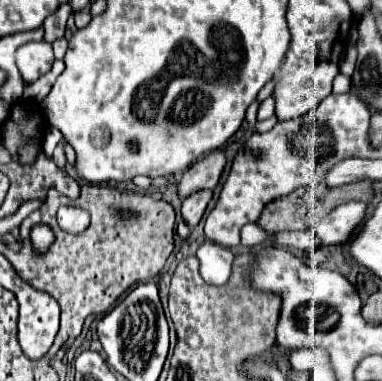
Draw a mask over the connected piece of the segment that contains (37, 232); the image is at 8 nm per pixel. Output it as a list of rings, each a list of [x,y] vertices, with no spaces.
[[[38,223],[30,231],[30,241],[32,241],[34,250],[39,254],[43,254],[49,249],[50,243],[54,243],[54,233],[44,223]]]

